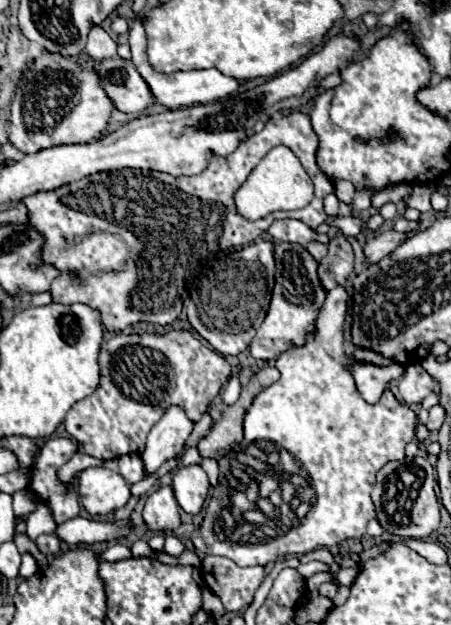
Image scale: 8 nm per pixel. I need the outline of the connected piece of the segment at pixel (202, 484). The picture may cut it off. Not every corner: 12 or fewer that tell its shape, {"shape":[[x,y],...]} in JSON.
{"shape":[[202,466],[174,472],[182,510],[198,514],[210,488]]}

